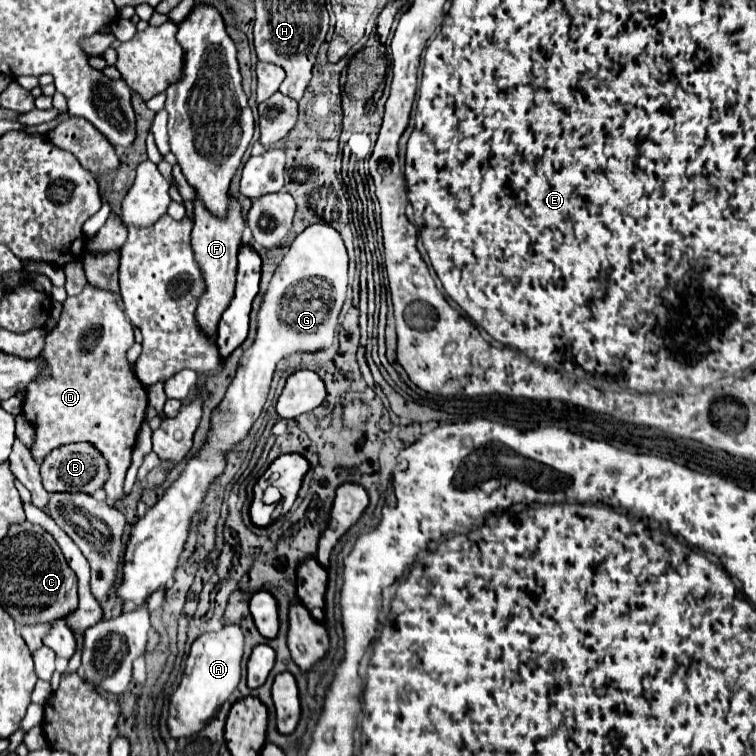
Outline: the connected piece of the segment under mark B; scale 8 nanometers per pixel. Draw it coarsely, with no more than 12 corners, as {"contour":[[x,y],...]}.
{"contour":[[67,444],[41,464],[47,492],[97,492],[107,462]]}

